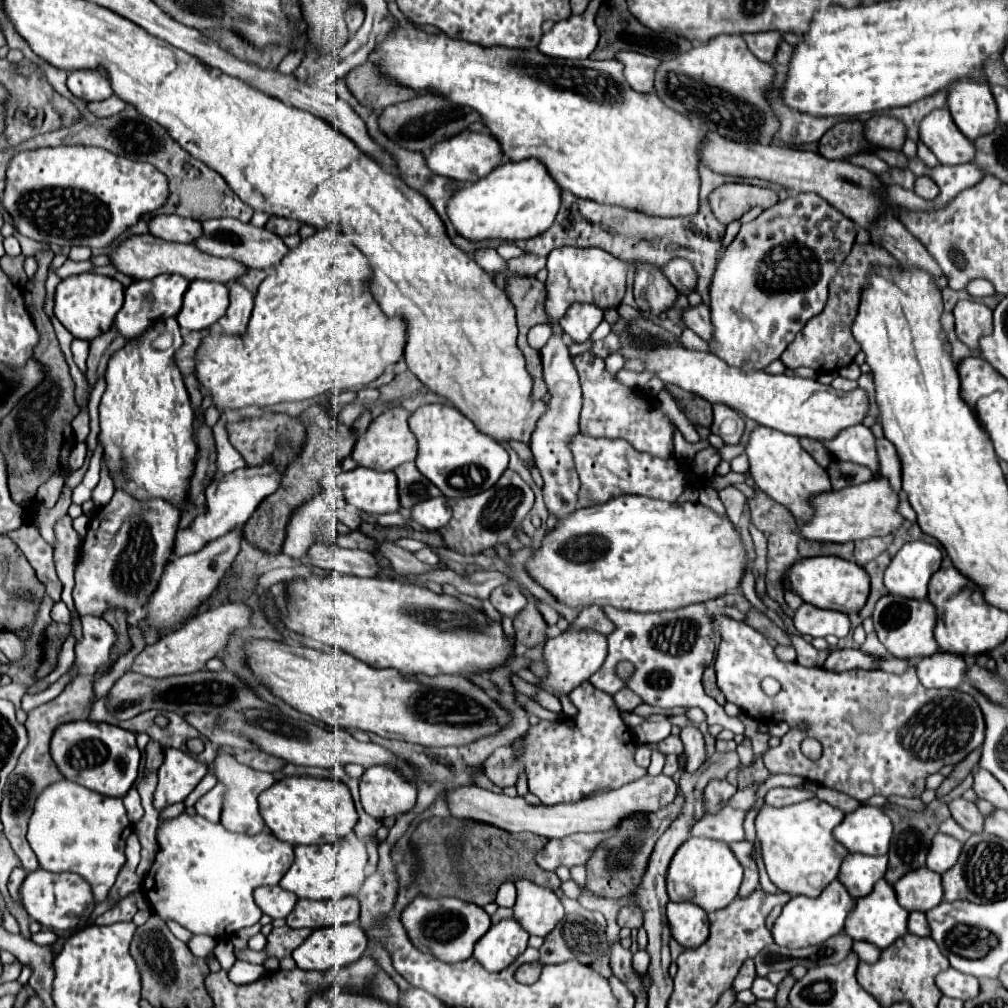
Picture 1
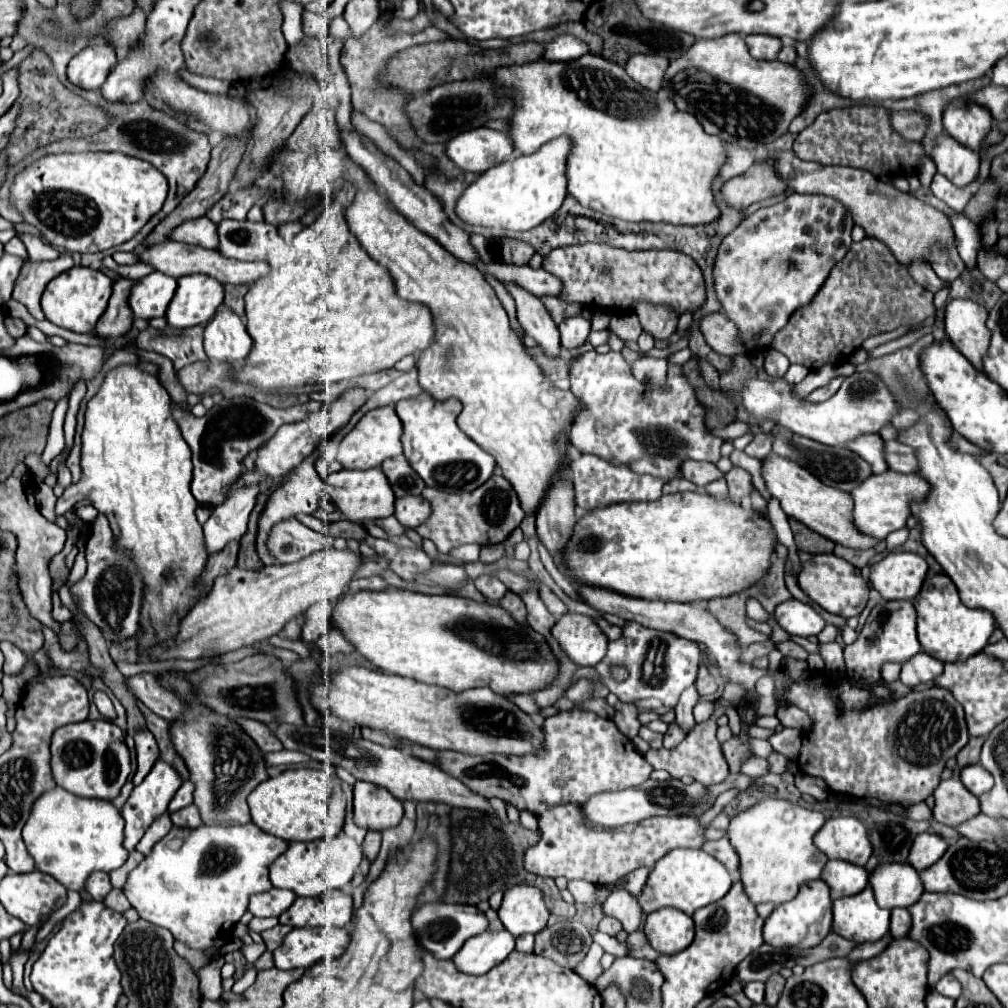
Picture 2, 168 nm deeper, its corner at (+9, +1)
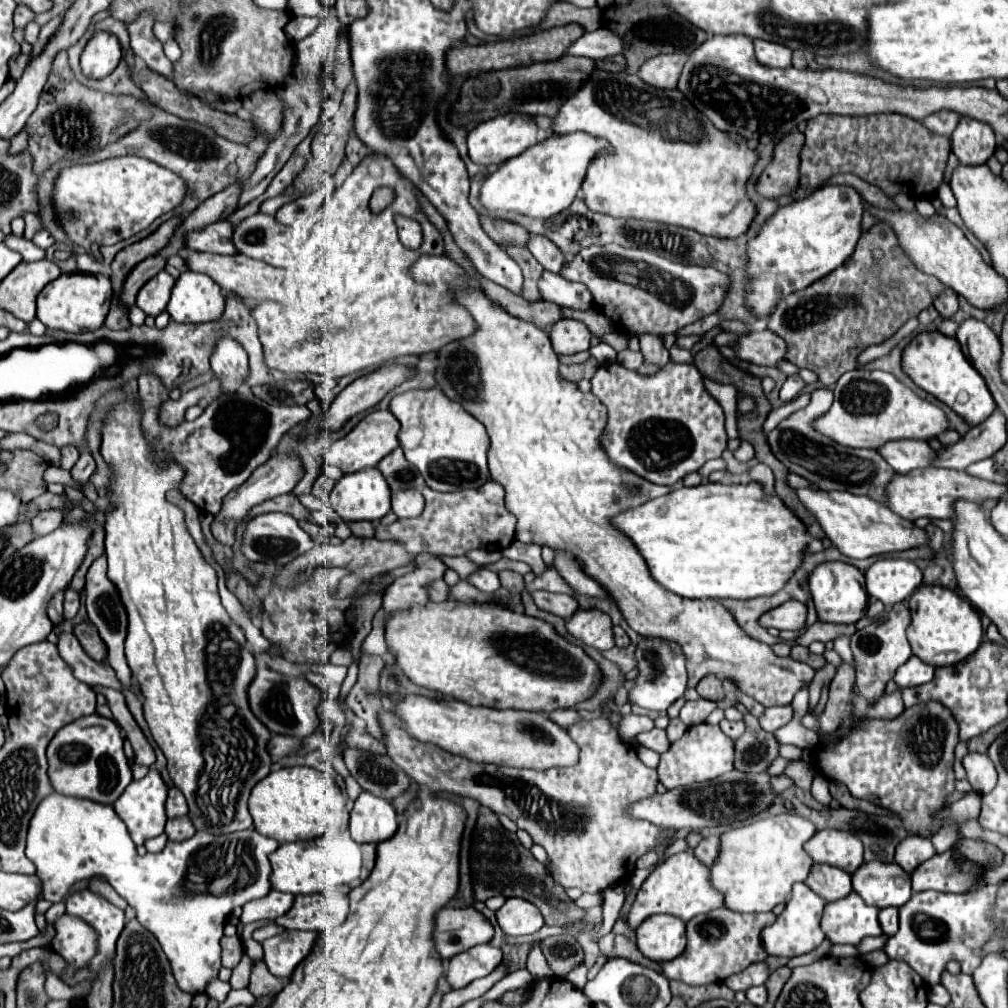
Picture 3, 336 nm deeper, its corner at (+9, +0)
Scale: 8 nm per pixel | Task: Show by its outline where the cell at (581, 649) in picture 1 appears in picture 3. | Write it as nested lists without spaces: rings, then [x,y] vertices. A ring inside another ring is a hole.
[[[579,609],[567,619],[567,631],[599,651],[615,647],[611,617],[599,609]]]

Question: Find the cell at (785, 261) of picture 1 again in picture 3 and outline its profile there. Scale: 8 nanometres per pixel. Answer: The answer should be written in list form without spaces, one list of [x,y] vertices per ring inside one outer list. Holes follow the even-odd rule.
[[[825,185],[821,191],[815,191],[813,195],[795,201],[791,205],[779,207],[779,211],[763,225],[759,235],[749,241],[749,263],[747,273],[751,275],[751,283],[747,287],[747,307],[757,317],[769,317],[773,307],[783,295],[789,295],[793,291],[809,287],[819,277],[825,277],[833,269],[841,267],[853,253],[859,237],[861,237],[861,217],[863,217],[863,199],[851,185]]]

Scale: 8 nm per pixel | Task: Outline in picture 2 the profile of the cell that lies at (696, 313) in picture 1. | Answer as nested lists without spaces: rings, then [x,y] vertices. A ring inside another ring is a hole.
[[[721,312],[707,314],[699,322],[699,330],[705,342],[723,356],[737,356],[741,354],[741,346],[737,344],[737,328],[731,320],[727,320]]]

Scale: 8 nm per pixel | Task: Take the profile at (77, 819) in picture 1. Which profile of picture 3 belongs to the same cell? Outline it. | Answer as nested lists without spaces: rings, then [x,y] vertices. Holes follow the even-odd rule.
[[[55,791],[39,803],[27,833],[27,857],[37,867],[37,877],[41,879],[43,887],[43,899],[49,899],[51,903],[61,903],[73,883],[91,879],[91,875],[103,875],[111,883],[111,887],[135,909],[137,921],[145,929],[149,929],[157,937],[157,941],[161,941],[177,985],[181,987],[181,991],[191,995],[203,993],[209,981],[217,977],[222,967],[219,943],[223,937],[223,925],[233,907],[243,907],[247,901],[265,897],[271,891],[269,853],[277,847],[279,843],[275,839],[259,835],[255,829],[245,829],[229,835],[211,835],[205,831],[197,831],[191,839],[185,839],[181,843],[169,841],[161,853],[146,853],[139,857],[125,823],[117,817],[111,805],[67,797]]]

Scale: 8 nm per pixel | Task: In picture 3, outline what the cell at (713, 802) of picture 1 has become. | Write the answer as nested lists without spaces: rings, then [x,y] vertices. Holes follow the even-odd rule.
[[[709,723],[693,725],[677,743],[671,743],[671,747],[661,755],[661,763],[657,769],[659,781],[665,785],[665,789],[677,789],[715,779],[733,769],[733,755],[735,755],[733,741],[719,729],[719,725]]]

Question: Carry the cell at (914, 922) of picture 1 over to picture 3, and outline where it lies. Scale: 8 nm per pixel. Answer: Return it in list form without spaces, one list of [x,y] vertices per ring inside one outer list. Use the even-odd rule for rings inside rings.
[[[885,907],[879,911],[879,923],[883,927],[883,933],[887,935],[895,935],[899,929],[899,917],[897,917],[897,909],[895,907]]]

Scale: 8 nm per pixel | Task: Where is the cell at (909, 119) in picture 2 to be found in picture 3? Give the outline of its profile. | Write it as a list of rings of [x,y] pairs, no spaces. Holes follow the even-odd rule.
[[[937,111],[929,117],[925,117],[921,123],[931,129],[933,133],[939,133],[939,135],[951,135],[957,127],[957,123],[961,121],[961,115],[957,115],[955,111]]]

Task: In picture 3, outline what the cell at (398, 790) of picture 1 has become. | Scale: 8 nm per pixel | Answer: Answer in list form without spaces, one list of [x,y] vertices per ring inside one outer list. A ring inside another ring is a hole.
[[[363,791],[351,811],[351,837],[357,843],[381,843],[397,831],[397,815],[389,801]]]

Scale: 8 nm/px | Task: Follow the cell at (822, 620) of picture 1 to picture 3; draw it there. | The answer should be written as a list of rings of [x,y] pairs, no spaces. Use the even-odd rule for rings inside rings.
[[[787,601],[759,617],[759,625],[769,629],[775,627],[779,631],[783,629],[805,629],[805,619],[807,619],[807,607],[801,601]]]

